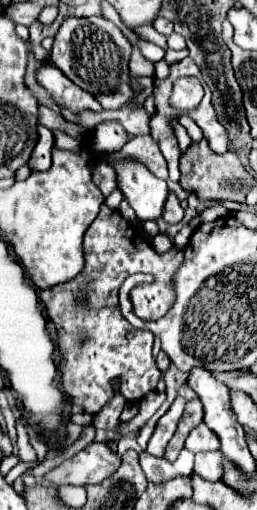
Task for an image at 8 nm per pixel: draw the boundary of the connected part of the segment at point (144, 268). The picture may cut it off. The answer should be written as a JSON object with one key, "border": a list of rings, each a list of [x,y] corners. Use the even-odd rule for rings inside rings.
{"border":[[[100,206],[96,220],[84,234],[84,268],[82,272],[64,282],[56,284],[48,290],[42,290],[40,298],[46,306],[48,318],[58,328],[58,348],[60,348],[60,374],[64,382],[64,392],[72,400],[72,404],[80,404],[86,412],[100,412],[106,400],[114,394],[112,380],[118,380],[118,392],[136,402],[144,398],[148,392],[156,390],[156,384],[162,372],[156,366],[152,356],[154,336],[146,330],[134,328],[122,314],[118,304],[118,290],[124,280],[132,274],[152,274],[154,278],[164,278],[164,282],[172,280],[176,266],[180,266],[182,250],[170,248],[168,252],[156,252],[148,242],[144,242],[130,222],[118,214],[118,210]],[[88,284],[86,292],[86,310],[76,310],[74,298],[80,294],[82,286]]]}

